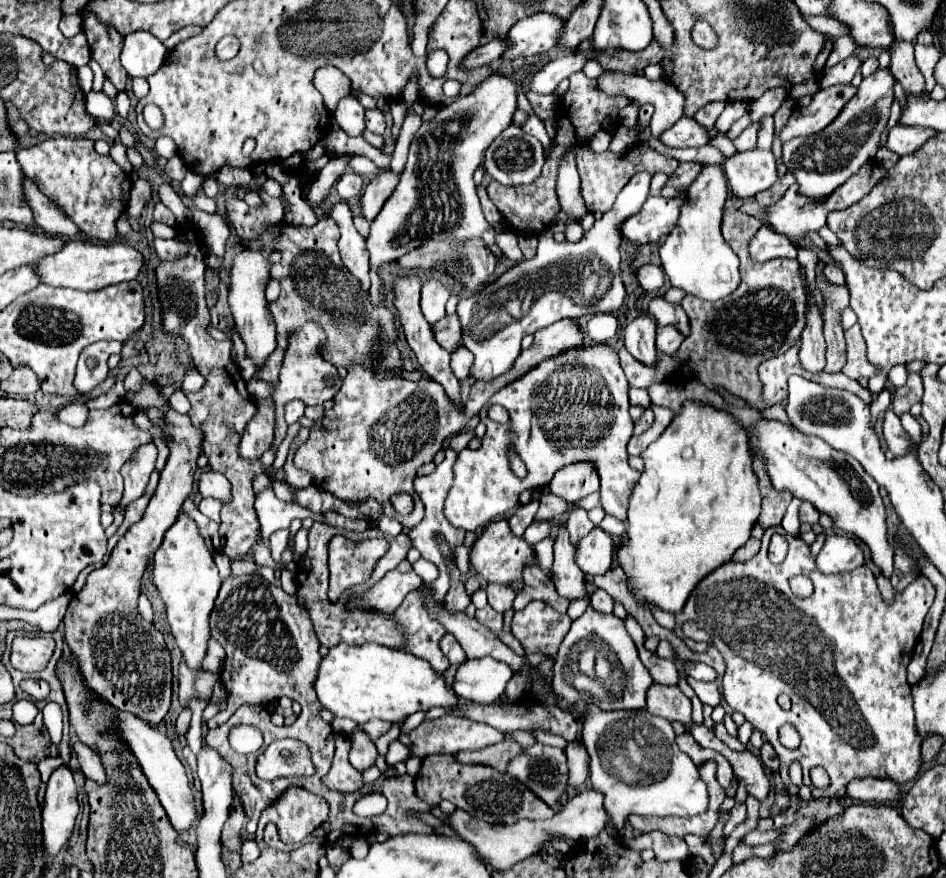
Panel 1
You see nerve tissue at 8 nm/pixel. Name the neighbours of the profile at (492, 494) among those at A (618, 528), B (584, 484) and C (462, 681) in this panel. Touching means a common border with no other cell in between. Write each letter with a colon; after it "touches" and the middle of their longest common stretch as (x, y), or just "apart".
A: touches (616, 518)
B: touches (578, 463)
C: apart

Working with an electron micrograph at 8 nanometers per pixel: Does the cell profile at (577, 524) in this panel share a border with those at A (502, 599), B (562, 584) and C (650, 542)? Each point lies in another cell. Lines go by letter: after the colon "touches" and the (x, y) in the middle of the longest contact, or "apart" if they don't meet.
A: apart
B: touches (568, 535)
C: apart

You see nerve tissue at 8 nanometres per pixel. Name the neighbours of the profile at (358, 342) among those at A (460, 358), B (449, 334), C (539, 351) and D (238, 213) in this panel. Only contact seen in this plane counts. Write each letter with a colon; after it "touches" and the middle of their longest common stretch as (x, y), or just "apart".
A: apart
B: apart
C: touches (355, 365)
D: touches (261, 232)

